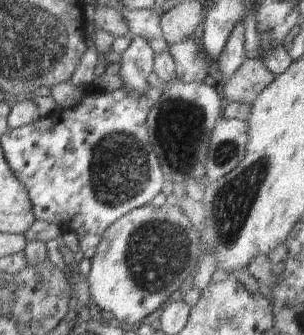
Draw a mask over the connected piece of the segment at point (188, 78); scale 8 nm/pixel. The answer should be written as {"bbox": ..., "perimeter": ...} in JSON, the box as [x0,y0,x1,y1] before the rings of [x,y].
{"bbox":[168,37,212,84],"perimeter":[[[192,37],[172,44],[168,52],[174,60],[178,80],[185,84],[209,81],[208,68],[212,61]]]}

